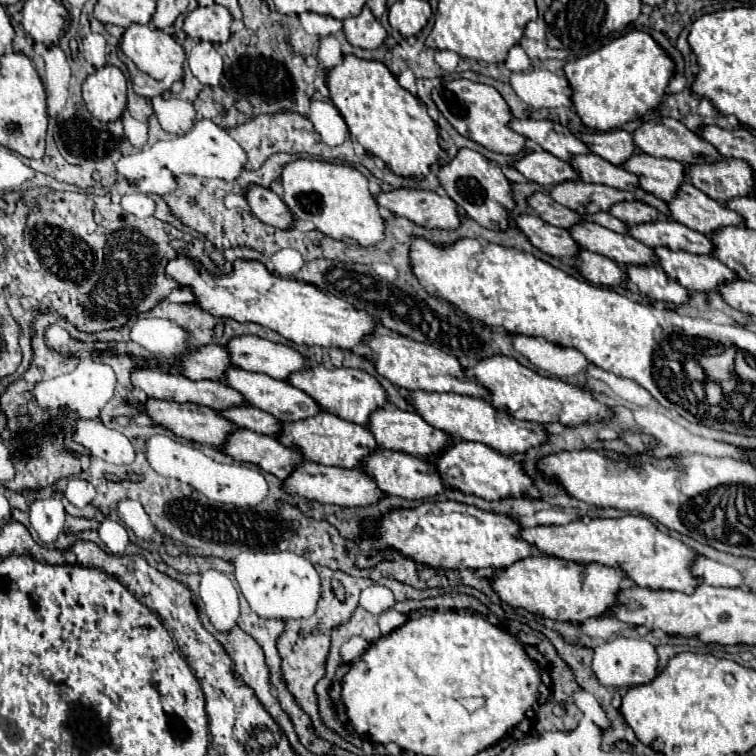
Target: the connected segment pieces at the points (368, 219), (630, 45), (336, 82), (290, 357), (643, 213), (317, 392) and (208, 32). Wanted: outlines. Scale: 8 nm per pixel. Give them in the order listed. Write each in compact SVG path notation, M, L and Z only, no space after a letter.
M296 159L288 163L282 171L282 185L284 185L284 203L290 207L294 215L302 221L314 221L320 233L346 241L352 245L374 245L384 239L384 219L378 211L376 197L368 189L368 179L354 167L348 165L334 165L334 163L324 163L324 161L308 161L308 159Z
M630 31L598 51L564 65L564 75L572 89L574 111L588 129L596 131L618 129L628 121L640 119L646 111L656 109L664 99L672 73L674 61L642 31Z
M346 55L342 65L326 75L330 99L342 113L350 135L374 157L380 157L396 175L422 179L430 165L438 161L440 135L426 107L408 91L404 91L396 77L378 61L364 61Z
M252 335L232 339L232 343L228 343L226 347L228 351L232 351L232 363L236 367L266 373L274 379L288 381L292 373L308 369L306 357L302 357L296 349L266 339L256 339Z
M636 201L616 203L616 207L612 207L610 213L630 227L642 225L642 223L654 223L660 219L660 213L654 207L648 207L646 203L636 203Z
M312 365L312 371L308 371L308 375L296 375L296 379L290 379L290 383L314 397L324 411L340 415L342 419L358 425L370 425L370 415L388 403L388 393L380 381L362 369L326 369L324 365Z
M210 5L196 7L184 19L184 33L194 41L210 41L210 43L226 43L230 37L232 15L226 7Z

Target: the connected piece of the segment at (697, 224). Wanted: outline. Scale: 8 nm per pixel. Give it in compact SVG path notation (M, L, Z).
M684 183L684 187L680 187L680 199L674 199L668 207L674 221L704 235L712 235L722 227L744 225L744 217L740 213L714 201L692 183Z

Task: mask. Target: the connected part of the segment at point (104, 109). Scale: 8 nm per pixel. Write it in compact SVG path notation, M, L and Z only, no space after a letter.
M112 65L98 69L84 81L82 99L98 121L116 121L126 109L126 77Z

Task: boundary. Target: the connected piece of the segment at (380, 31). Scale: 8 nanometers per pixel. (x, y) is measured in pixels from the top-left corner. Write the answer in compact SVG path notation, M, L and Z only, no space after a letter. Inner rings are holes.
M364 7L360 15L344 19L344 33L350 45L362 49L378 49L386 39L386 29L368 7Z

